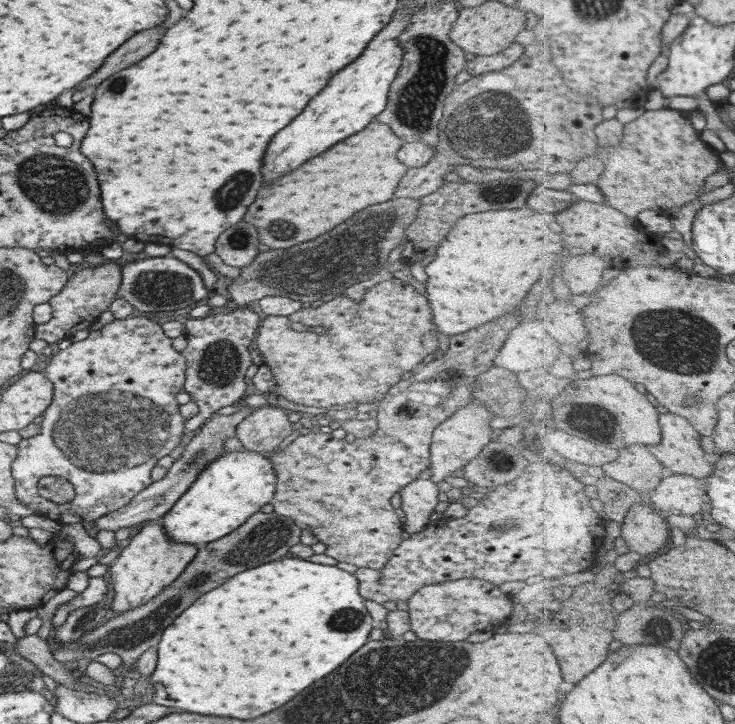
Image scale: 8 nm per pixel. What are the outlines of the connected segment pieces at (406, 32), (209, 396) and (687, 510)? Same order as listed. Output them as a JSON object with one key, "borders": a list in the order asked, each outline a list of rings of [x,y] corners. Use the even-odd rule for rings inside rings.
{"borders":[[[[449,4],[414,9],[401,34],[395,37],[397,46],[403,50],[401,64],[391,81],[387,104],[374,121],[387,124],[405,143],[421,142],[432,149],[438,143],[437,125],[442,116],[443,102],[455,86],[455,74],[466,65],[465,53],[448,36],[457,14],[455,6]]],[[[250,308],[186,320],[186,346],[180,351],[186,364],[182,387],[189,394],[190,402],[197,406],[197,414],[184,421],[185,433],[192,434],[197,431],[216,410],[240,403],[240,398],[245,392],[245,371],[252,364],[247,347],[253,343],[258,326],[259,318]]],[[[669,473],[657,485],[650,500],[664,515],[693,516],[703,510],[703,504],[709,501],[709,497],[704,481],[695,476]]]]}

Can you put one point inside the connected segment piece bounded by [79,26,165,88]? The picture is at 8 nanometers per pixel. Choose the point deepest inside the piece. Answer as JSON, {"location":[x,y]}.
{"location":[143,42]}

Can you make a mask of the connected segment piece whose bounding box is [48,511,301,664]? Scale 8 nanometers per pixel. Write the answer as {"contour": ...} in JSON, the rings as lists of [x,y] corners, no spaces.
{"contour":[[[257,511],[229,534],[197,547],[195,556],[189,561],[185,570],[145,605],[127,613],[110,614],[112,617],[110,620],[83,634],[77,641],[57,645],[48,639],[53,659],[59,663],[71,660],[75,664],[80,658],[94,660],[99,654],[113,652],[125,662],[137,660],[144,650],[155,647],[159,643],[165,626],[169,626],[173,622],[173,618],[177,618],[193,600],[197,600],[201,594],[209,592],[211,586],[219,586],[223,580],[229,580],[233,572],[241,572],[241,570],[259,566],[261,562],[265,564],[265,562],[283,558],[285,554],[289,554],[290,546],[299,543],[300,530],[301,528],[295,526],[290,518],[283,518],[275,512]]]}

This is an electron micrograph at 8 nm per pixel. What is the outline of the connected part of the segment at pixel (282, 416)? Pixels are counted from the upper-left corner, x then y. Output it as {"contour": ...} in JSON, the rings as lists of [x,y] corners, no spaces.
{"contour":[[[266,405],[248,413],[239,421],[235,436],[241,442],[242,448],[263,453],[276,448],[291,432],[287,411]]]}

